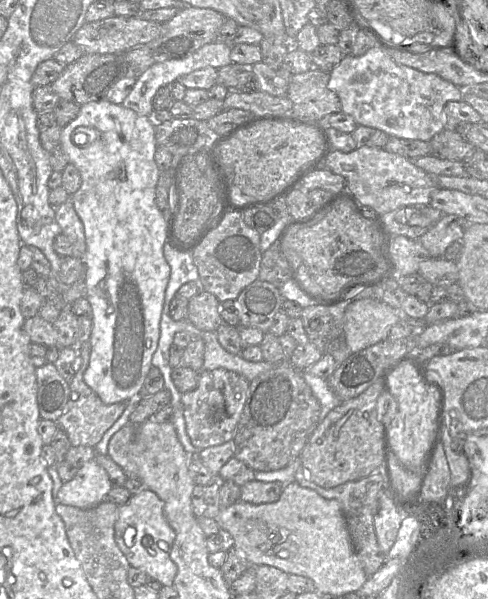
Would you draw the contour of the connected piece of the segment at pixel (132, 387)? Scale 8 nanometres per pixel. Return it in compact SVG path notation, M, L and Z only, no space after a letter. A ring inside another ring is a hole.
M104 99L80 107L78 116L62 128L60 146L69 163L78 169L82 180L80 188L71 195L71 201L84 225L86 299L92 308L91 353L83 379L103 403L127 402L139 396L153 366L152 357L158 346L161 314L170 277L170 266L163 253L167 241L166 222L155 202L160 174L155 162L155 127L149 117ZM79 127L97 129L99 136L89 145L76 145L74 136L84 134L76 132Z

